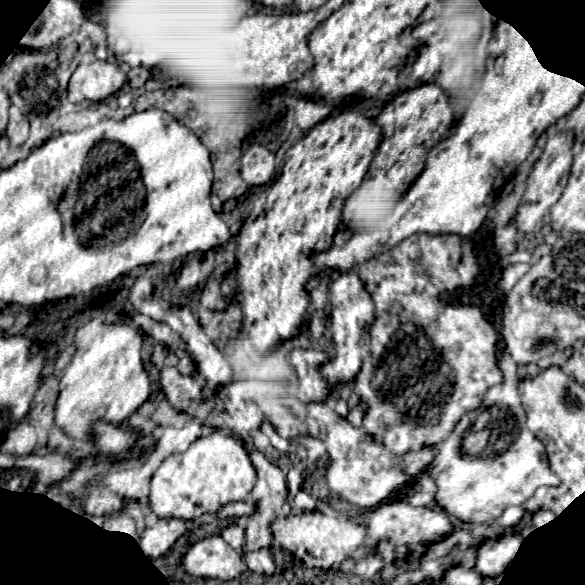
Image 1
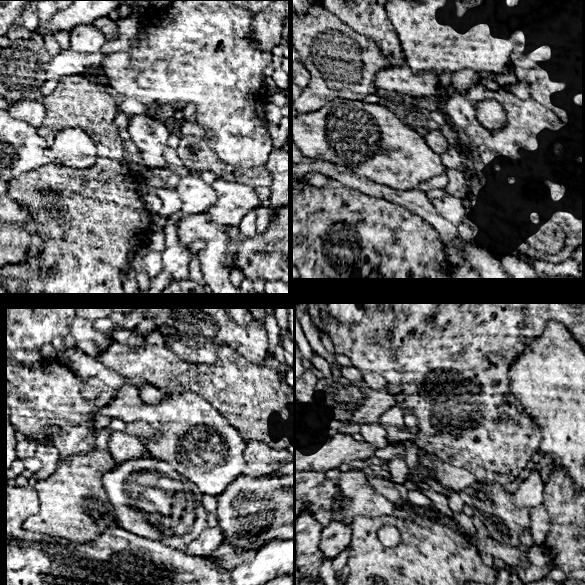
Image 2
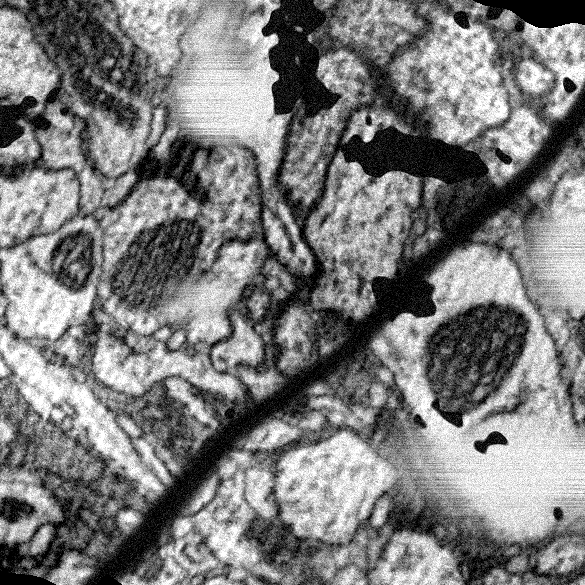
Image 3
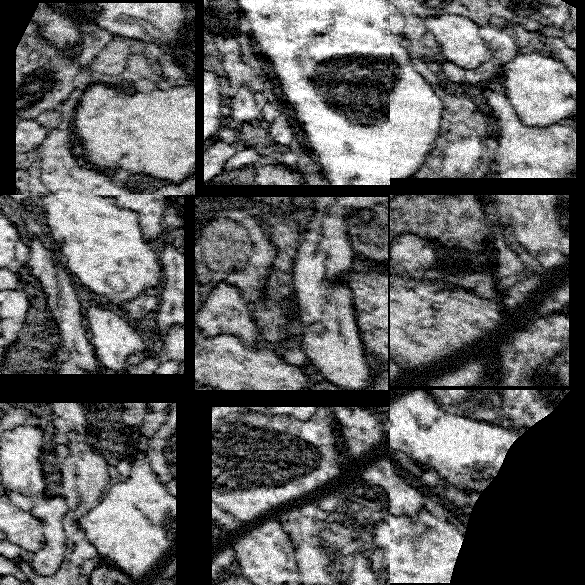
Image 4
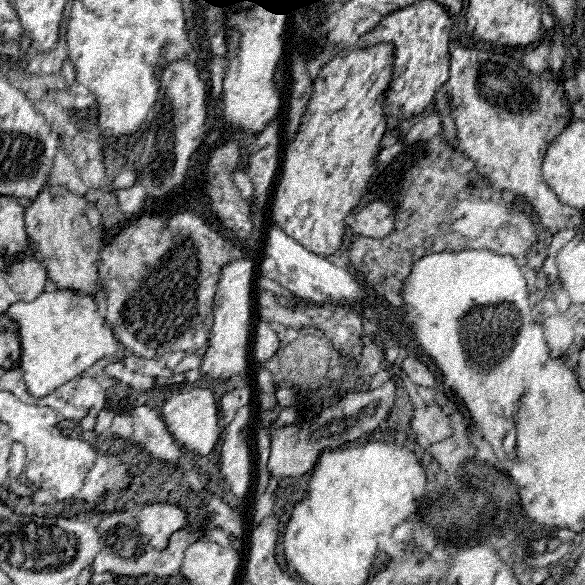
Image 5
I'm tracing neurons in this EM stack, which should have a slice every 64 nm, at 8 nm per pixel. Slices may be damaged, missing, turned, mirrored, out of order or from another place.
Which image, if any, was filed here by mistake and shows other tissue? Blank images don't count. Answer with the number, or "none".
2

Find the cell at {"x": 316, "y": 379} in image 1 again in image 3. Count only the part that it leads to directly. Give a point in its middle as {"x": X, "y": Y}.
{"x": 246, "y": 348}

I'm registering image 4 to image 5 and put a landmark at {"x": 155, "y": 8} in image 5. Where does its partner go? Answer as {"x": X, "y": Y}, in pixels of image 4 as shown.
{"x": 450, "y": 548}

